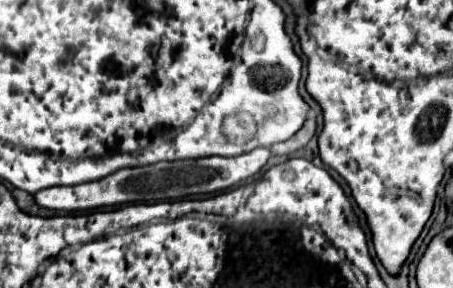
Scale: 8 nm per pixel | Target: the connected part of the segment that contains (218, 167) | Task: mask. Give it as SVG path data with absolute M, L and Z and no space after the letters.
M267 147L253 149L251 153L243 153L237 157L201 157L201 159L183 159L183 161L159 161L145 167L129 167L119 169L103 179L73 185L73 187L47 187L33 195L35 203L53 209L53 211L89 211L99 207L113 207L125 203L155 203L165 199L179 199L187 195L203 195L203 193L217 193L247 181L249 177L257 175L271 151Z

